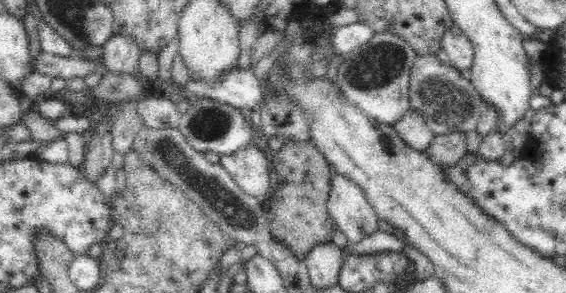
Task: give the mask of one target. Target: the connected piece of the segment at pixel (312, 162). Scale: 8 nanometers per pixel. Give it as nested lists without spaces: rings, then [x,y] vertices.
[[[288,140],[279,151],[270,153],[269,158],[277,174],[278,185],[273,194],[268,194],[262,200],[262,209],[266,216],[266,222],[268,222],[268,228],[280,243],[289,246],[289,250],[297,258],[304,260],[313,245],[332,241],[333,233],[337,230],[327,208],[330,179],[334,171],[311,141]]]

